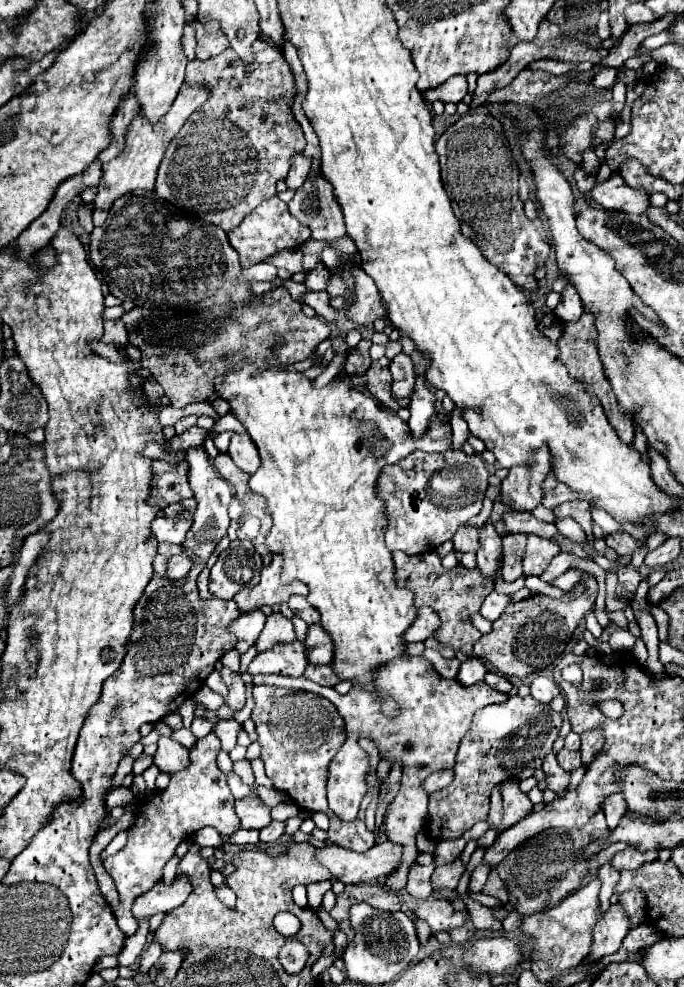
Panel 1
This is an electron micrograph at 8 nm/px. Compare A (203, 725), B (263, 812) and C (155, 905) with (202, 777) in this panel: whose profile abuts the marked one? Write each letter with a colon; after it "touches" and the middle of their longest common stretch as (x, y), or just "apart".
A: touches (205, 735)
B: touches (236, 813)
C: touches (138, 896)

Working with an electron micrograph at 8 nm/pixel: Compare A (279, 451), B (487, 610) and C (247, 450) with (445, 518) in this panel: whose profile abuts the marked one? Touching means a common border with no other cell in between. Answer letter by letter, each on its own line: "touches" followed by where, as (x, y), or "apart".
A: touches (382, 498)
B: apart
C: apart

